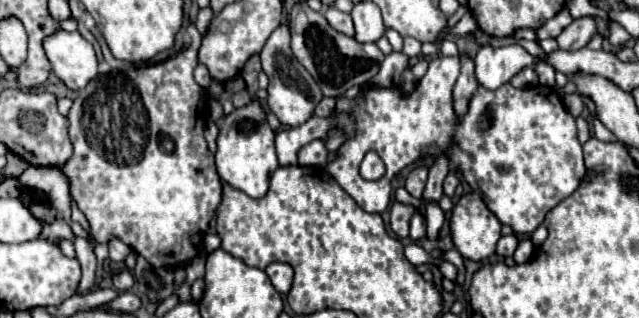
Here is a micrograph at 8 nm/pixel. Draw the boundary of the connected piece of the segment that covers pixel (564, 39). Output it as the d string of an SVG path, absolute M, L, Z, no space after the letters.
M588 16L588 18L574 20L568 28L564 28L564 32L556 40L558 40L560 50L576 52L576 50L588 46L588 42L594 36L596 36L596 20L592 16Z

